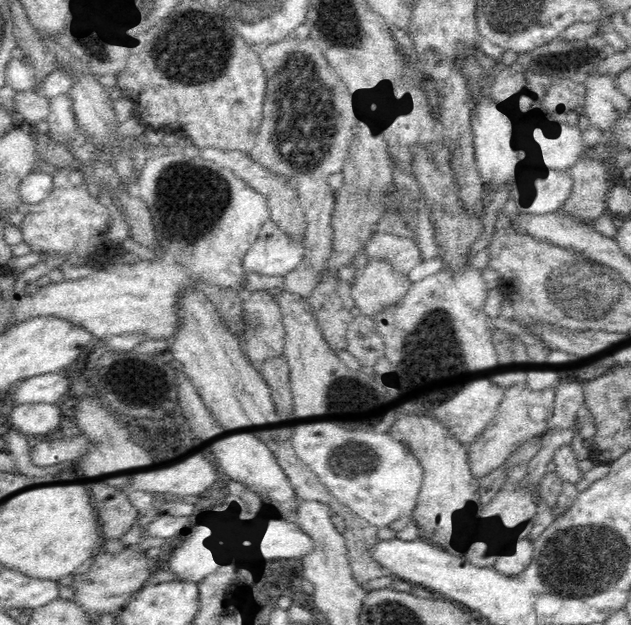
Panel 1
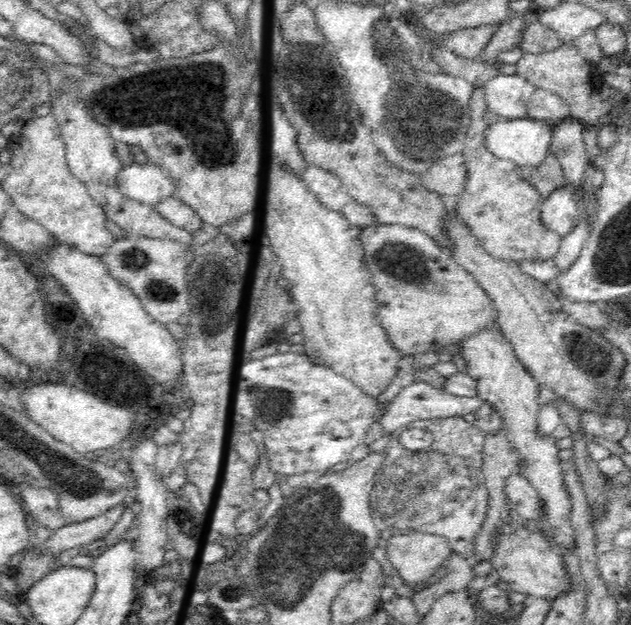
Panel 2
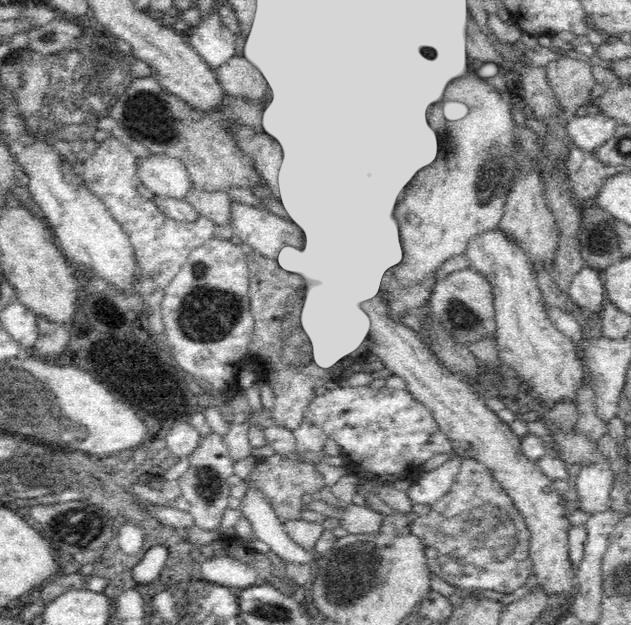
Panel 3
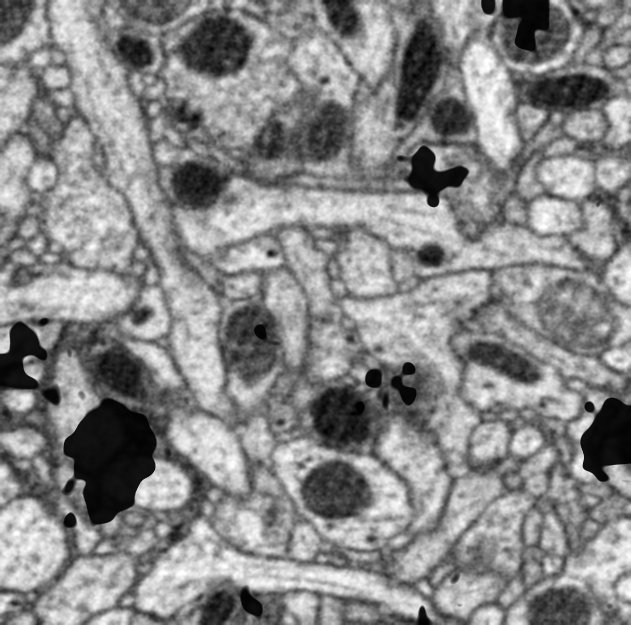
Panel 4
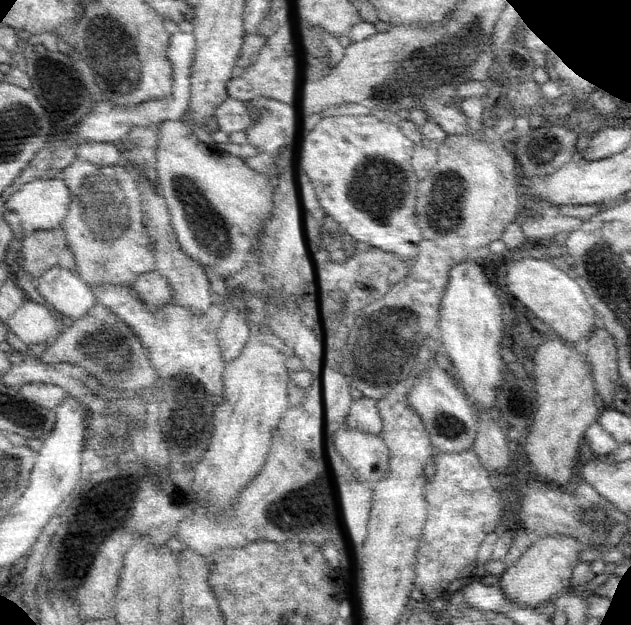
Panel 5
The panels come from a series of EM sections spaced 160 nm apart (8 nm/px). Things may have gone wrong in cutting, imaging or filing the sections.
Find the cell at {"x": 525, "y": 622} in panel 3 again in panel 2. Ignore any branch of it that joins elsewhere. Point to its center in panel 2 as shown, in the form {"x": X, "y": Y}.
{"x": 451, "y": 619}

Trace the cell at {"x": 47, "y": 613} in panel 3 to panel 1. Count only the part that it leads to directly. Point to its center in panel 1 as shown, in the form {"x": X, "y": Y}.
{"x": 157, "y": 613}

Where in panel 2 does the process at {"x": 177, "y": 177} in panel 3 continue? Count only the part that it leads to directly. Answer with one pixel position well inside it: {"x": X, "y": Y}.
{"x": 148, "y": 185}

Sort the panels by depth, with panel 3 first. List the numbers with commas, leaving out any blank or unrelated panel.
3, 2, 5, 4, 1

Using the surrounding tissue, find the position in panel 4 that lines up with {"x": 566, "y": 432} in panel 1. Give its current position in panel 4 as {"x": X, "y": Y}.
{"x": 557, "y": 490}

